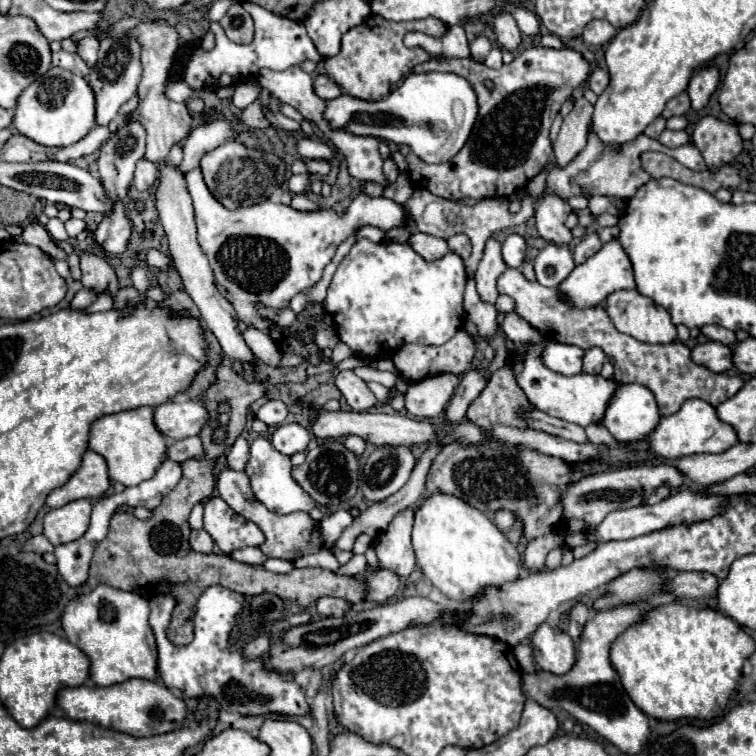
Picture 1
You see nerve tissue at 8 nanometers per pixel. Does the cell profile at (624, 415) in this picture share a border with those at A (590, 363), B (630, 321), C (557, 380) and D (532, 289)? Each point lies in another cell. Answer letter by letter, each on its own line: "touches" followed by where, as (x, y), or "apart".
A: apart
B: apart
C: touches (607, 403)
D: touches (648, 390)

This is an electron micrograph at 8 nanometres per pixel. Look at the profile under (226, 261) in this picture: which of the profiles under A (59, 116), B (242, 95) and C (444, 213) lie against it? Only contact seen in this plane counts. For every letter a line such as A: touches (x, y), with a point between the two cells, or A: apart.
A: apart
B: apart
C: touches (407, 213)

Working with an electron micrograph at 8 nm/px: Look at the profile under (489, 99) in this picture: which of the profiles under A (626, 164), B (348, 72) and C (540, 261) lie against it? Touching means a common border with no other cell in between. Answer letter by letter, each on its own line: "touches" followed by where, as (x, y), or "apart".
A: touches (543, 165)
B: touches (425, 62)
C: apart

